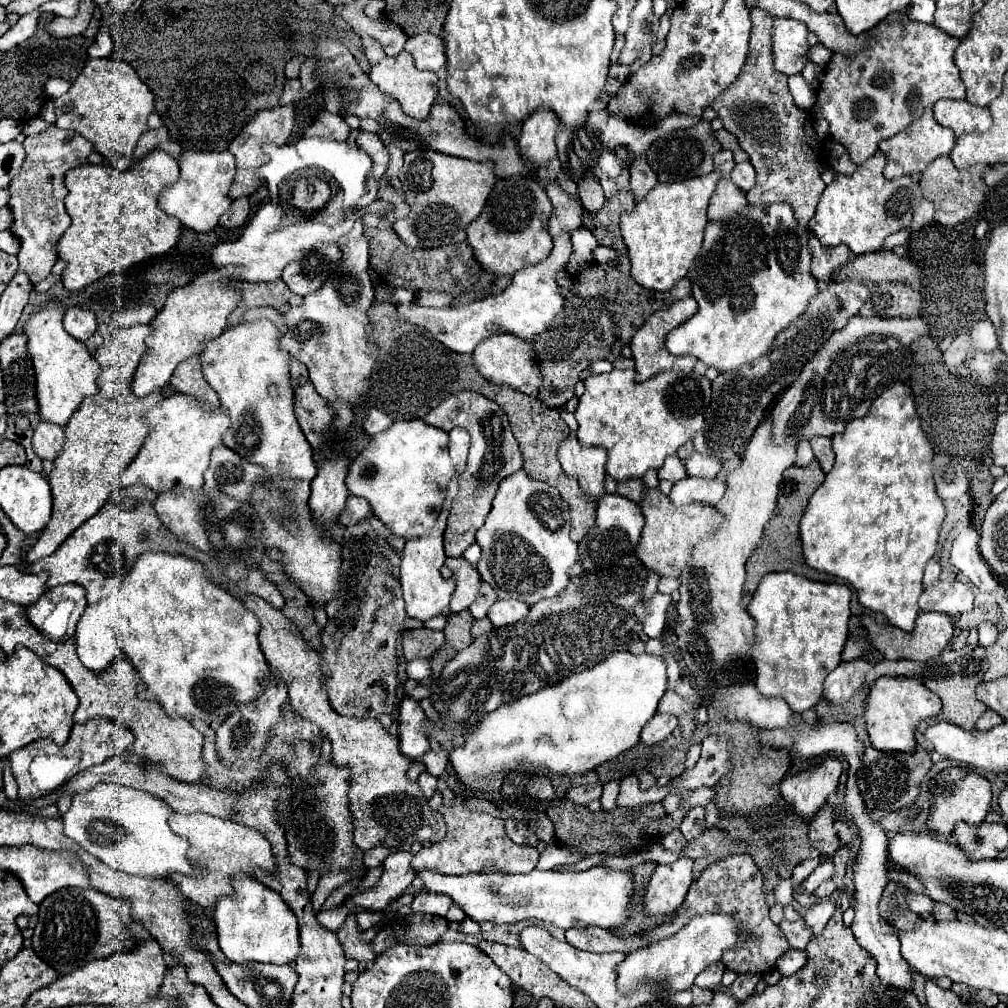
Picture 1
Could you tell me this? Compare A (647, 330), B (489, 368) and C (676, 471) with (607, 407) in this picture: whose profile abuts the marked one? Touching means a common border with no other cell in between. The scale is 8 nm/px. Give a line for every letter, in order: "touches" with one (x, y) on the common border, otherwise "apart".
A: touches (651, 376)
B: apart
C: touches (664, 460)

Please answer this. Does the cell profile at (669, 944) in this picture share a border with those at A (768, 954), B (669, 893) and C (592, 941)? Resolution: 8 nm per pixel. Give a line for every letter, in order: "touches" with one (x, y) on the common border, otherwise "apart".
A: touches (731, 915)
B: apart
C: touches (637, 949)

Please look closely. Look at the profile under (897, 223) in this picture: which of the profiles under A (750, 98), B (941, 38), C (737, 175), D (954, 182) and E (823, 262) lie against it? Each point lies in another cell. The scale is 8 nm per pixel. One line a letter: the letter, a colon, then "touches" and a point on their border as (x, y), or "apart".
A: touches (816, 205)
B: touches (866, 159)
C: apart
D: touches (920, 190)
E: touches (832, 246)

